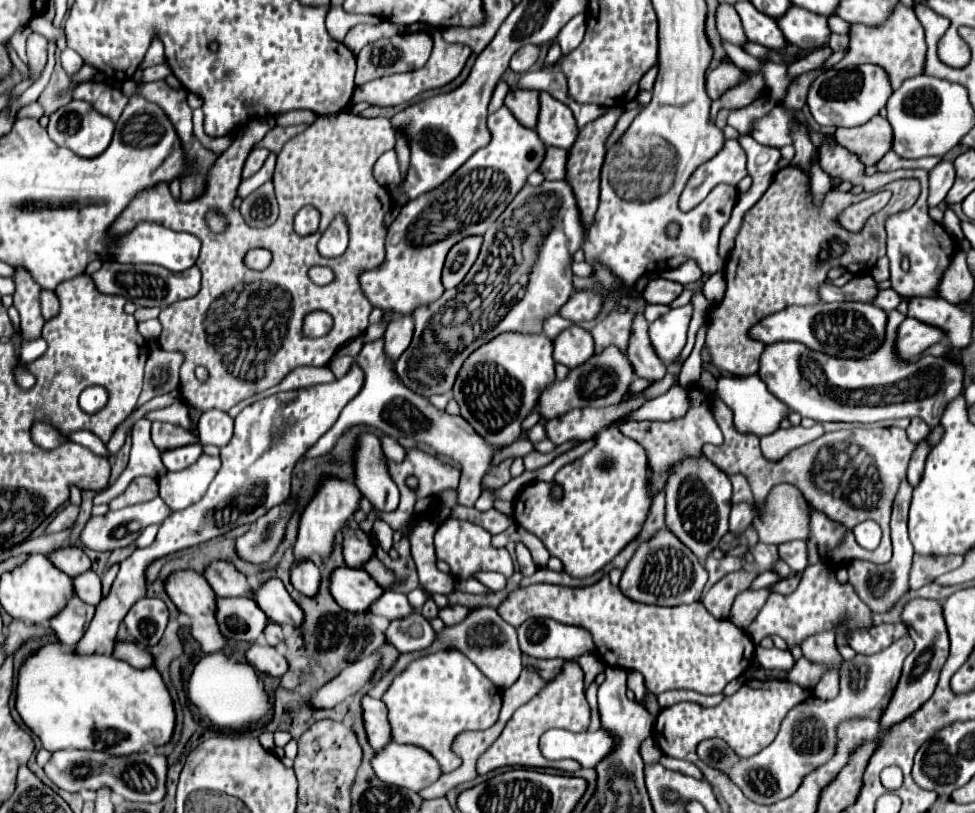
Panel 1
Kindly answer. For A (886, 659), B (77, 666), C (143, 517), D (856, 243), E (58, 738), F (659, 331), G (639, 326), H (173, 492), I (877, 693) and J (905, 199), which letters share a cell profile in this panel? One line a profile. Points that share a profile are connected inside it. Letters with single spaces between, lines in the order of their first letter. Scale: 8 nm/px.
A I
B E
C
D J
F
G
H

